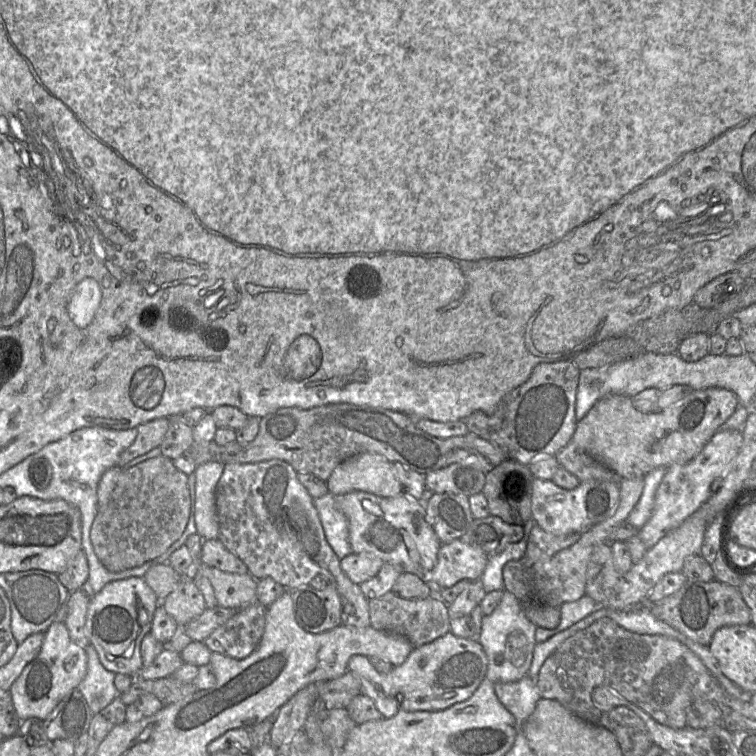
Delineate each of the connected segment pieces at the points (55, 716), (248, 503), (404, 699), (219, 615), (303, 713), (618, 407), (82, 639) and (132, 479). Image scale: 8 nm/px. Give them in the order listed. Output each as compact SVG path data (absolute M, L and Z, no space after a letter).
M76 687L43 720L44 731L50 741L66 739L74 744L88 732L93 715L86 699Z
M272 459L258 463L225 464L216 486L215 503L218 539L247 566L253 578L271 578L286 590L294 590L309 585L314 577L321 576L327 580L328 585L334 585L339 593L342 604L341 624L358 629L370 626L369 600L360 586L351 582L342 571L340 559L326 540L313 498L298 481L297 472L289 463Z
M448 632L432 642L414 647L404 663L387 674L376 671L366 656L354 655L347 671L360 683L361 694L369 697L383 718L399 712L438 711L468 699L485 678L487 657L478 641Z
M219 605L205 608L201 615L180 628L192 641L204 642L215 629L226 623L237 611Z
M316 683L308 684L292 696L273 716L273 726L267 742L277 749L282 744L290 741L297 732L304 728L308 716L314 712L316 699Z
M722 388L694 390L674 405L650 413L637 410L631 398L609 394L598 400L578 421L571 440L620 479L645 477L656 468L691 461L739 405L735 393Z
M85 589L70 592L67 599L67 616L64 624L70 638L82 647L89 645L86 629L86 614L91 595Z
M163 455L145 460L121 470L107 503L98 508L90 531L94 552L101 564L111 572L143 565L163 554L183 534L191 511L188 475L178 470L172 460Z

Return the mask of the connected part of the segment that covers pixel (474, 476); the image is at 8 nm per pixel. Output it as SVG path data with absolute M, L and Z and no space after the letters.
M453 463L425 475L425 486L433 493L471 496L481 492L485 474L477 469Z

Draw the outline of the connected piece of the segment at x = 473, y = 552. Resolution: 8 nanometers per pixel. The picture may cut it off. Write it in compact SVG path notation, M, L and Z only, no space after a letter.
M454 539L440 546L436 565L426 581L440 589L462 580L478 581L488 557L481 549Z

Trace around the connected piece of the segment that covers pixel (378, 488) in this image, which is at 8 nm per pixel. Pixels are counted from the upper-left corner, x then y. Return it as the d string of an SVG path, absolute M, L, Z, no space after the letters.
M359 453L340 463L326 481L333 496L363 491L384 498L403 496L392 465L376 453Z

